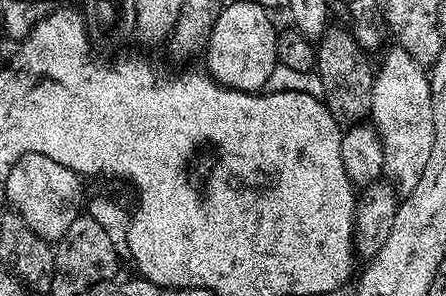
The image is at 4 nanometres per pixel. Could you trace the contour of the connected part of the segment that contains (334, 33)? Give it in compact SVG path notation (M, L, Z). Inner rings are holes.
M344 25L327 26L322 38L317 40L316 70L324 85L321 100L343 128L361 124L370 114L376 74L375 64L370 64L370 59L371 56Z

